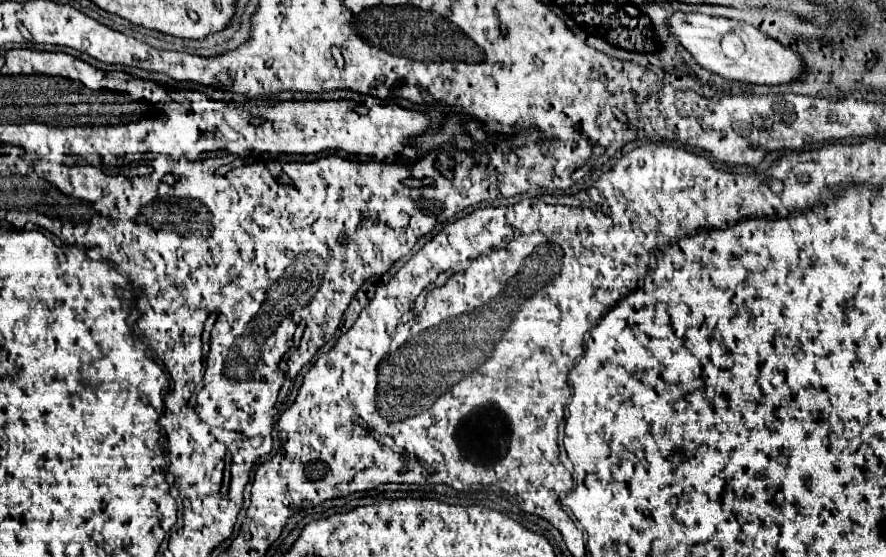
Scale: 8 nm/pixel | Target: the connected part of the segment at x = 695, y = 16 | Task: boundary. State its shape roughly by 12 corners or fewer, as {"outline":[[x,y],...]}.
{"outline":[[674,13],[664,27],[724,79],[780,85],[798,53],[742,21]]}

